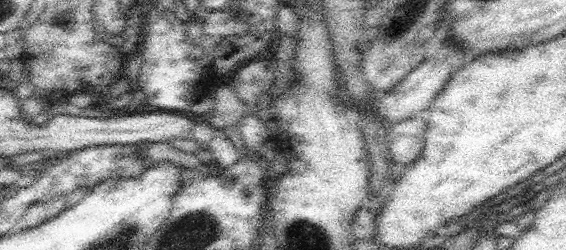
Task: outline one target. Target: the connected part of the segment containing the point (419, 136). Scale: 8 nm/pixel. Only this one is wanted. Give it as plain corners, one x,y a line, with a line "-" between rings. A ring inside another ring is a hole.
426,115
422,119
408,119
402,123
396,123
386,133
386,145
392,155
392,161
408,169
420,155
426,139

